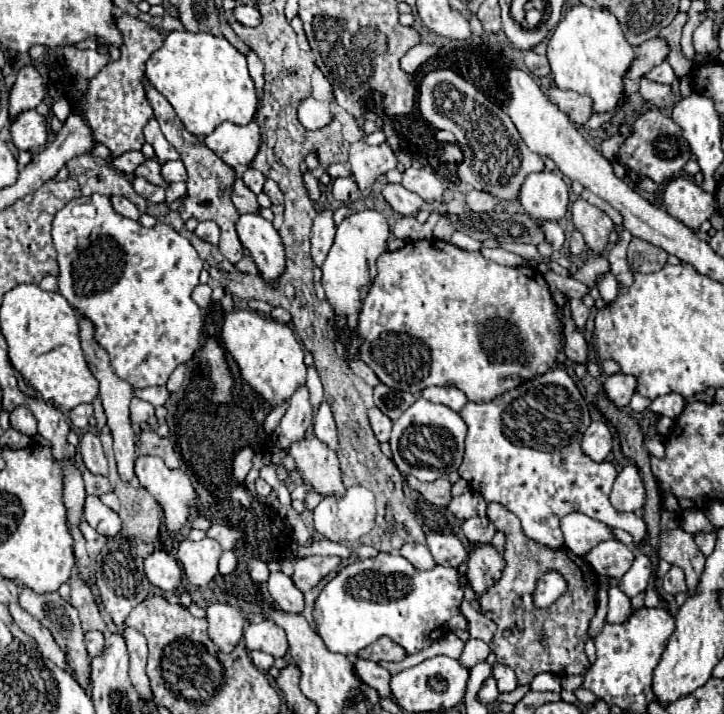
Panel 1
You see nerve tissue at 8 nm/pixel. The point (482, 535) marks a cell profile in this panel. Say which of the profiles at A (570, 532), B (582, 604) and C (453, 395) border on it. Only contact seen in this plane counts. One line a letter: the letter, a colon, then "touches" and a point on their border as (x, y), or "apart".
A: apart
B: touches (491, 521)
C: apart

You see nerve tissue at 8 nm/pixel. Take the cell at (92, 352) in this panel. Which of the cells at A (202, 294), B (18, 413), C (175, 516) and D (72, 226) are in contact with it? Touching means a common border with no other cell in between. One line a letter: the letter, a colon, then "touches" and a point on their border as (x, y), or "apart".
A: apart
B: apart
C: touches (133, 463)
D: touches (107, 354)

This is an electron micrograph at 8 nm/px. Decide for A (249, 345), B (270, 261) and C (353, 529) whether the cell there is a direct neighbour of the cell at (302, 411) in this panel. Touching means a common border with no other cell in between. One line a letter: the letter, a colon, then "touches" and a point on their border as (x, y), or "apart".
A: touches (296, 389)
B: apart
C: apart

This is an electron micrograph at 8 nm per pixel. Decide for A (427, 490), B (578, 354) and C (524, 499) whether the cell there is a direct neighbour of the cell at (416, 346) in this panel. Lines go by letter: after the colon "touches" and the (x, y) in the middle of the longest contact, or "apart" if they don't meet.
A: apart
B: touches (563, 334)
C: touches (534, 377)

